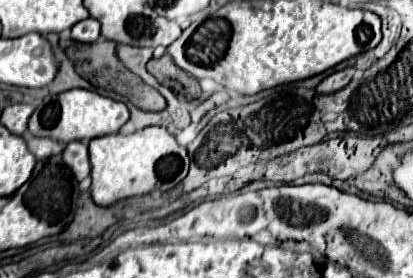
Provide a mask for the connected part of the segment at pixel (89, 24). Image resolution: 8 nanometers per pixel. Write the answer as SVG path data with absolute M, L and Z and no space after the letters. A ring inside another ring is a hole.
M92 17L76 23L72 27L72 39L80 43L94 43L100 37L100 23Z

